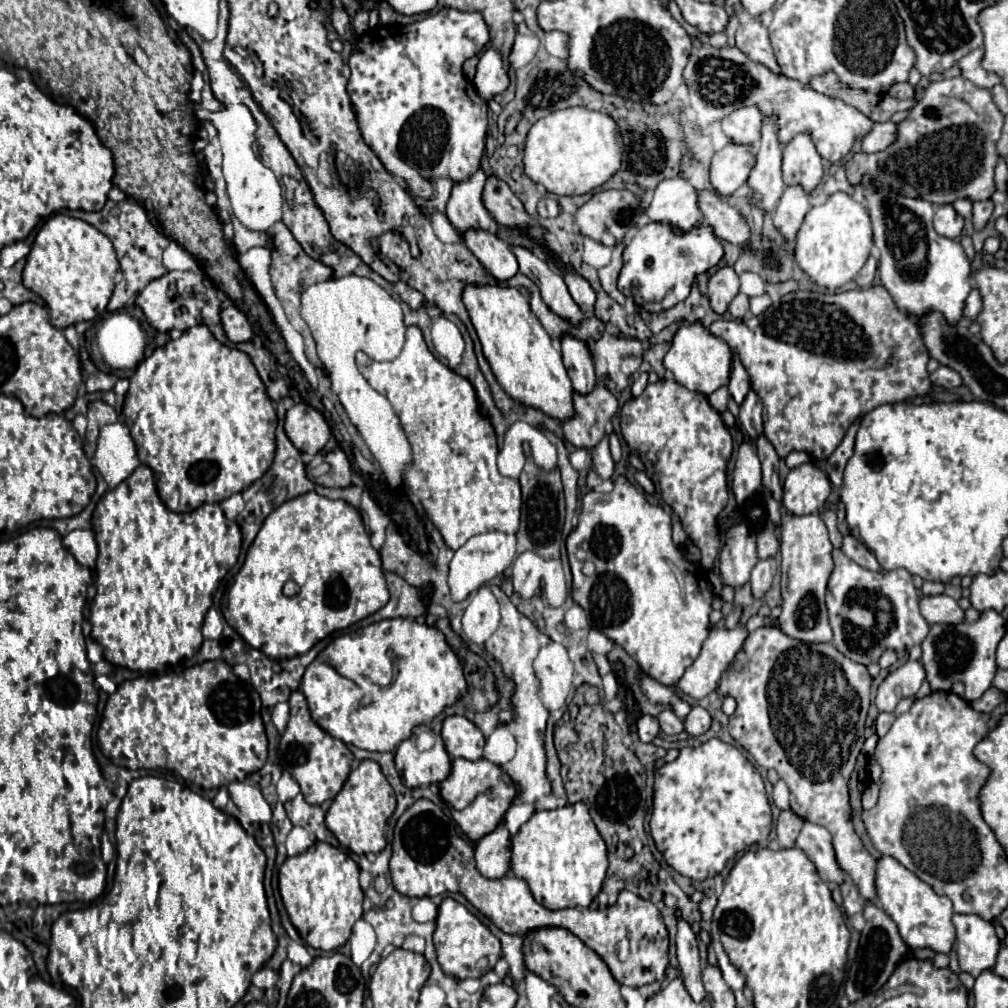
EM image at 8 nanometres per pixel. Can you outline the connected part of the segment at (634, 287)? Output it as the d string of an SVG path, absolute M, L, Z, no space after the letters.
M651 222L637 230L623 252L623 270L619 274L619 290L633 296L637 306L647 312L663 312L683 302L695 278L715 268L725 250L711 226L697 226L689 232L675 230L665 222Z

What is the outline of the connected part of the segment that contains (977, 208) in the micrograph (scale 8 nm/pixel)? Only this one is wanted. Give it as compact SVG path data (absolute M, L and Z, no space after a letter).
M991 200L973 202L973 226L975 226L975 230L981 230L989 222L991 214L993 214L993 202Z

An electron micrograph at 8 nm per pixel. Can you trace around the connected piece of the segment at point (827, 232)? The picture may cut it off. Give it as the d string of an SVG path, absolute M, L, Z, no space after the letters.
M845 192L827 198L825 204L807 212L795 242L795 260L799 268L819 286L835 290L851 282L869 258L873 248L873 228L865 206Z

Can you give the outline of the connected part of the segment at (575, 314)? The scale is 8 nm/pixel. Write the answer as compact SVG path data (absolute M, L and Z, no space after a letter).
M513 246L513 254L517 256L519 270L527 274L541 288L541 296L545 304L555 314L571 320L571 324L579 324L583 320L583 312L567 292L567 284L563 276L557 270L553 270L545 260L537 258L531 248Z

